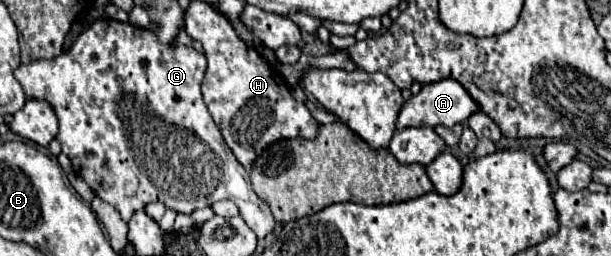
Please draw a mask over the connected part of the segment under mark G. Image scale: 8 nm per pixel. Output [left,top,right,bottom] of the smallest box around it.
[17,18,275,238]

